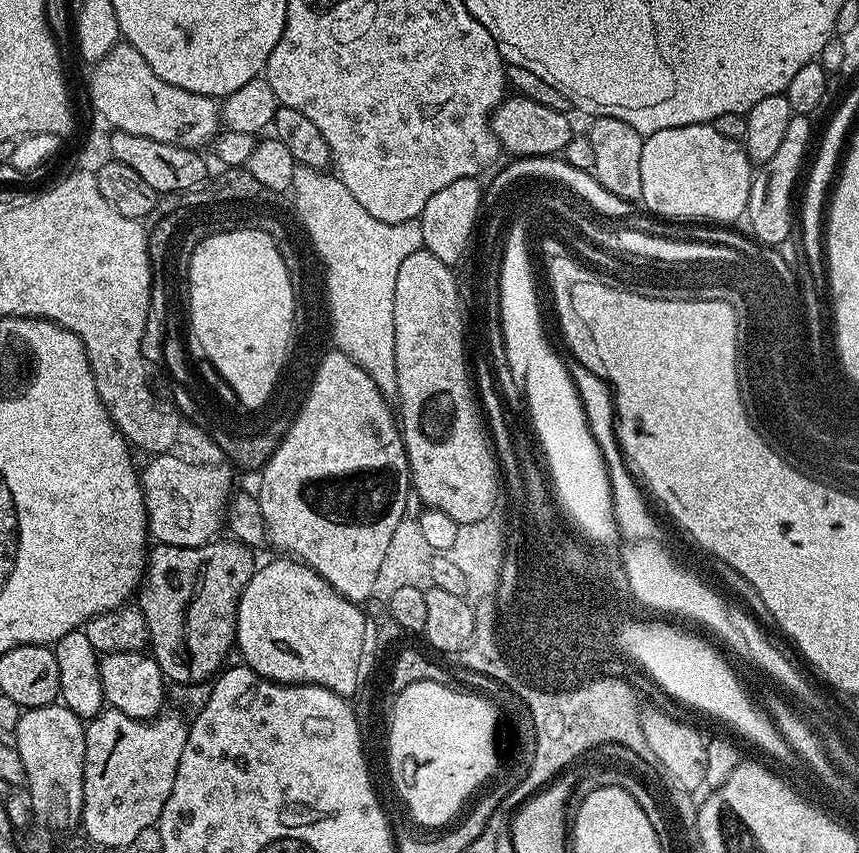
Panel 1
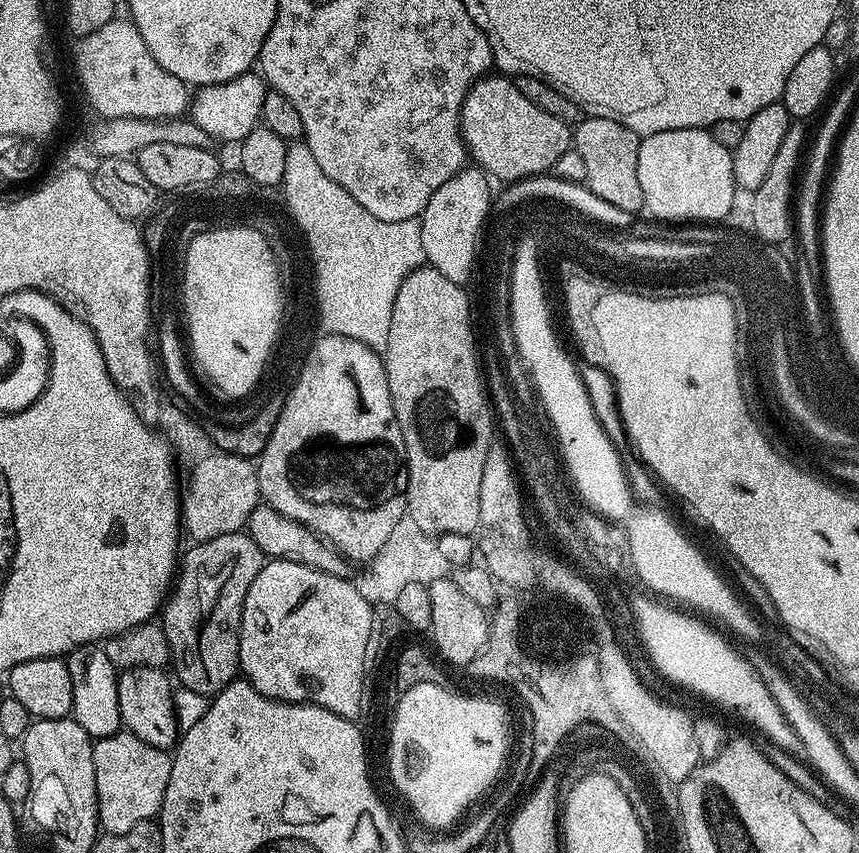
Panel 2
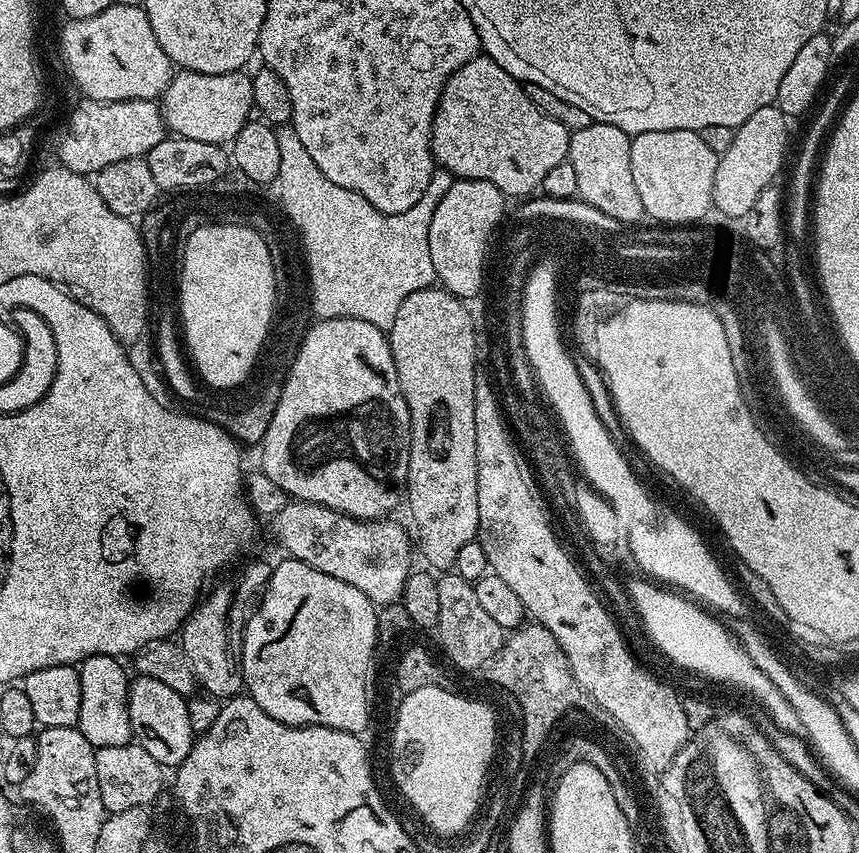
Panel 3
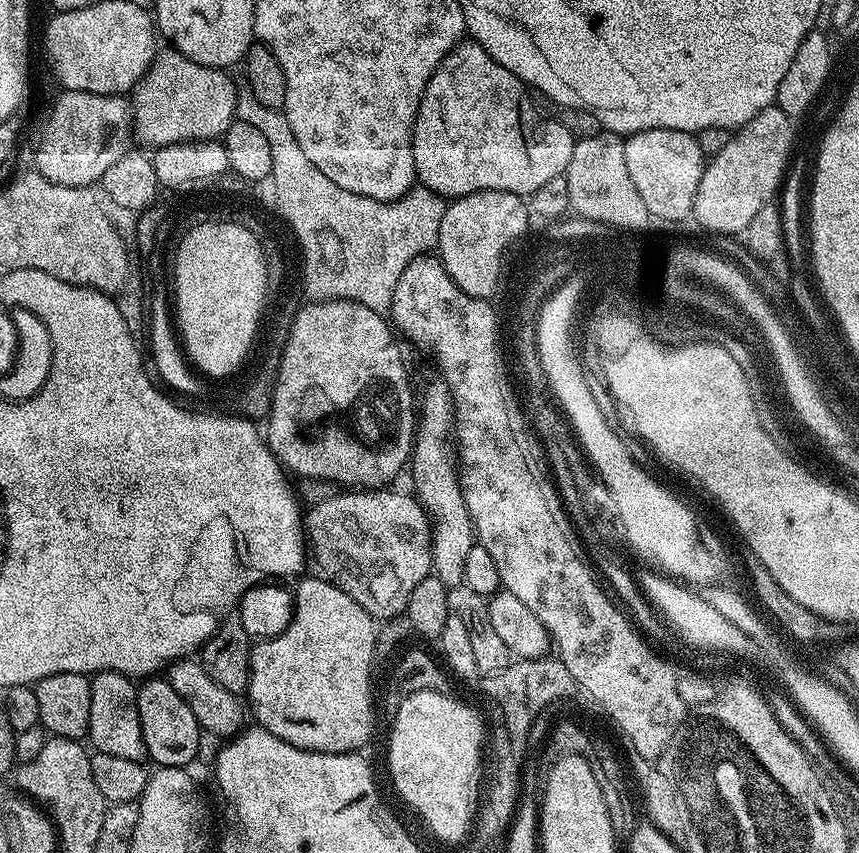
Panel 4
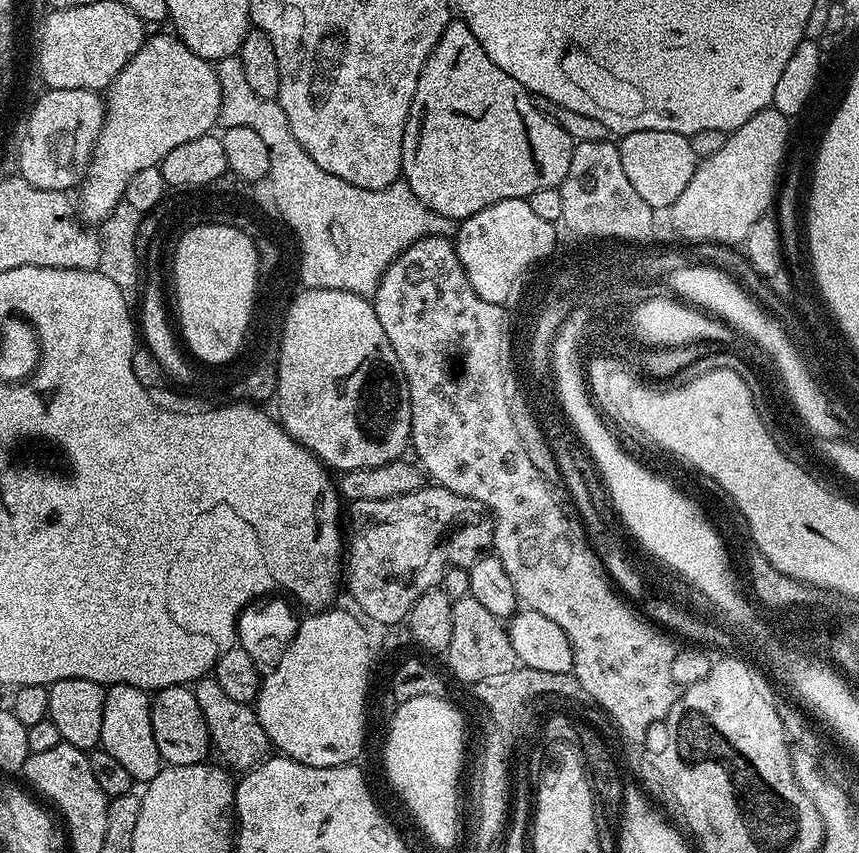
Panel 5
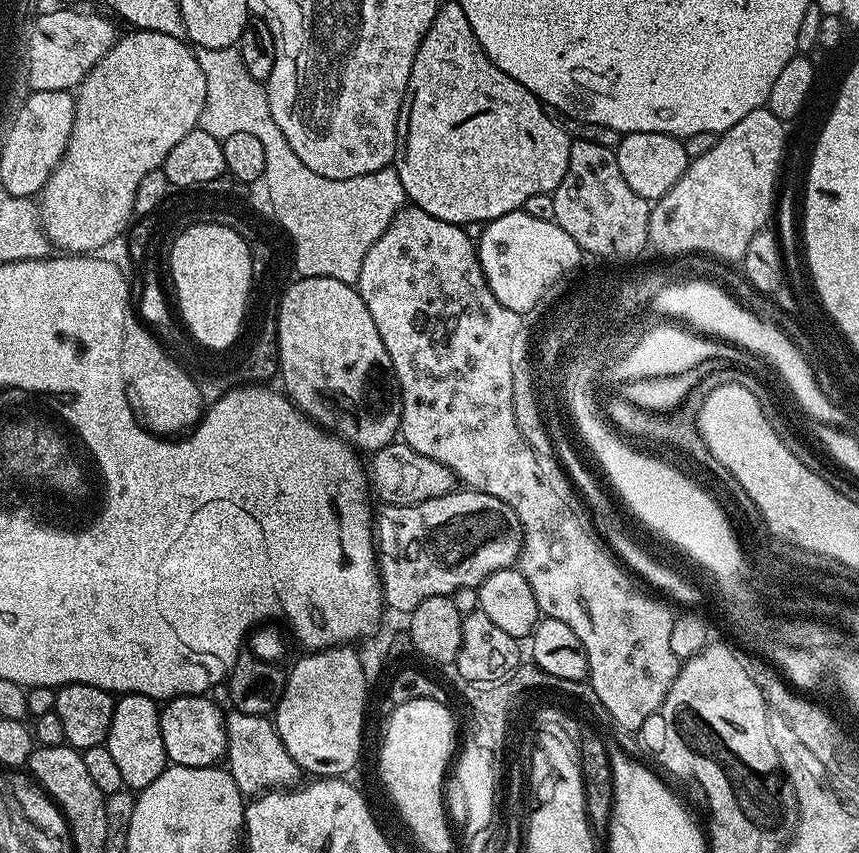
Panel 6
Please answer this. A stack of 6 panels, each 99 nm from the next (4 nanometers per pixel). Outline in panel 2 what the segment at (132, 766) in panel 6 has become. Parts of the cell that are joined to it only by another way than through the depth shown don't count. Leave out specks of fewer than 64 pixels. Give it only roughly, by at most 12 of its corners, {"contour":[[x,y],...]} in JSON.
{"contour":[[99,643],[67,653],[71,719],[93,741],[121,731],[118,669]]}

